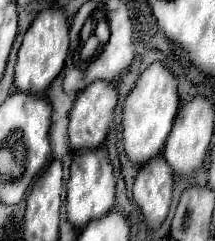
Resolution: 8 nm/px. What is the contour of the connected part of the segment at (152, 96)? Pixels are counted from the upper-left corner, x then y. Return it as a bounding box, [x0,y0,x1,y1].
[123,64,179,164]

